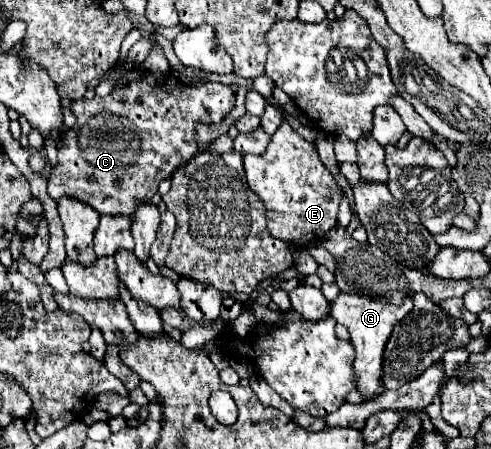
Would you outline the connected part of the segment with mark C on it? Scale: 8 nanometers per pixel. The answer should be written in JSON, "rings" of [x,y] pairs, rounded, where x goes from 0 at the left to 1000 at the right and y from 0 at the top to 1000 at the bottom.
{"rings":[[[295,165],[263,196],[238,196],[222,214],[193,214],[185,223],[165,218],[145,227],[145,249],[157,272],[145,290],[116,312],[116,365],[100,383],[100,437],[120,445],[124,437],[149,437],[177,445],[202,477],[263,477],[275,472],[275,454],[308,445],[320,432],[324,405],[344,396],[369,356],[389,352],[401,339],[397,272],[446,276],[479,232],[479,205],[466,192],[422,183],[418,192],[381,192],[352,169]]]}

